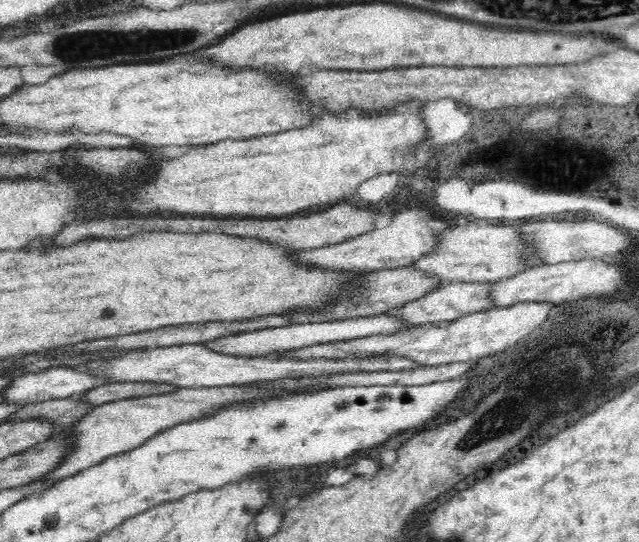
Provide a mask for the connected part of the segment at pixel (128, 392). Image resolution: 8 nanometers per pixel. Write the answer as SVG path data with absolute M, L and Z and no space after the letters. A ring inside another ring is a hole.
M111 382L86 390L79 396L88 403L98 406L98 404L108 404L116 400L126 400L126 398L142 398L144 396L154 396L154 394L170 394L178 390L175 384L157 382Z

